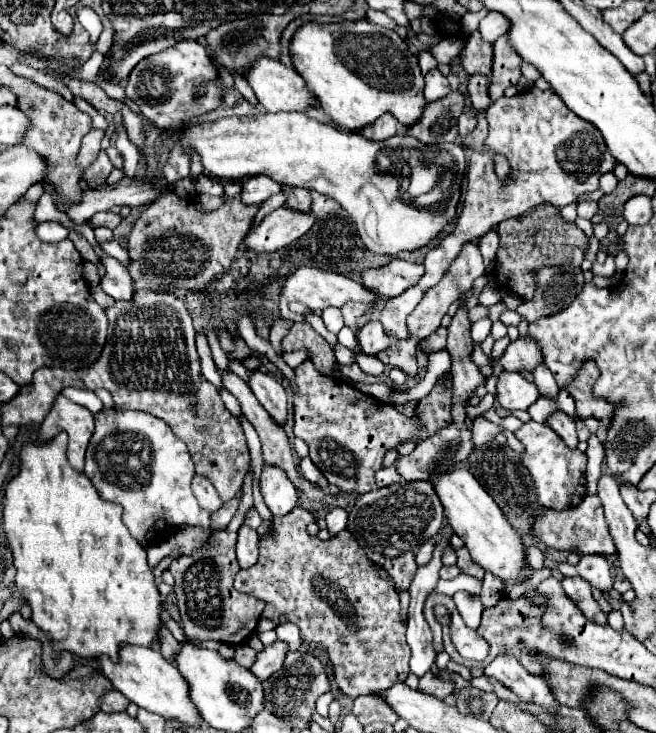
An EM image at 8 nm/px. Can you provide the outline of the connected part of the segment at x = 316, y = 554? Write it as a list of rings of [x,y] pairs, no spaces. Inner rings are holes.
[[[295,507],[285,517],[275,517],[273,527],[265,539],[259,543],[259,561],[251,569],[241,569],[235,577],[235,589],[249,593],[265,601],[263,617],[281,623],[297,623],[303,635],[303,641],[311,647],[323,647],[335,669],[335,681],[339,689],[349,697],[373,695],[391,685],[405,681],[409,675],[409,657],[411,649],[405,641],[405,625],[399,617],[399,595],[389,577],[377,573],[377,565],[367,559],[355,537],[345,529],[337,537],[321,541],[307,533],[307,525],[313,521],[313,515]]]

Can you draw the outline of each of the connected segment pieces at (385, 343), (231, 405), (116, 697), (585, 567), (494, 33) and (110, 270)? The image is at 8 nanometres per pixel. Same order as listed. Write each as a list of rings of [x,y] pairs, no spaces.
[[[369,321],[361,331],[359,331],[359,347],[361,347],[361,353],[365,355],[377,355],[379,351],[387,349],[393,339],[389,339],[385,333],[383,333],[383,327],[379,321]]]
[[[221,389],[220,395],[225,406],[233,416],[238,418],[242,415],[241,407],[238,400],[229,391],[227,391],[226,389]]]
[[[111,689],[111,691],[107,691],[105,693],[105,697],[103,699],[99,699],[99,709],[103,711],[103,713],[117,713],[117,711],[125,711],[127,709],[127,705],[129,705],[129,701],[127,699],[123,699],[121,697],[121,693],[117,691],[117,689]]]
[[[583,555],[583,559],[577,565],[559,563],[557,569],[565,577],[567,575],[581,575],[583,579],[587,579],[591,583],[591,587],[595,587],[603,595],[607,595],[613,589],[609,563],[607,563],[607,559],[603,555]]]
[[[489,13],[481,25],[479,25],[479,31],[483,35],[485,41],[495,41],[497,37],[505,35],[507,33],[507,19],[501,15],[501,13]]]
[[[95,245],[93,249],[95,249],[97,257],[103,259],[105,269],[107,269],[105,275],[103,275],[103,279],[101,279],[101,289],[103,289],[109,297],[113,297],[113,299],[131,301],[135,287],[133,287],[133,279],[129,277],[127,269],[125,269],[117,259],[109,257],[107,253],[103,253],[99,245]]]

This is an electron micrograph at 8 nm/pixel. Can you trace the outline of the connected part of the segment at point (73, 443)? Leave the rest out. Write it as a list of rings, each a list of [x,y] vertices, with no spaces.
[[[57,397],[51,413],[45,417],[45,421],[41,423],[41,429],[39,429],[39,441],[41,443],[47,443],[51,441],[55,435],[59,435],[59,431],[65,431],[69,435],[69,445],[67,445],[67,459],[71,463],[71,467],[75,471],[83,471],[83,457],[85,457],[85,449],[87,449],[87,443],[93,435],[93,415],[69,401],[67,397]]]

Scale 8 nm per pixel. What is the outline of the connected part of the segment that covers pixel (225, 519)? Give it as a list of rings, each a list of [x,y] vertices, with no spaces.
[[[235,497],[235,499],[231,499],[231,501],[227,501],[219,511],[215,511],[215,513],[211,515],[213,527],[215,527],[215,529],[221,529],[221,527],[229,525],[229,521],[233,519],[233,515],[235,515],[237,507],[239,507],[239,499],[237,499],[237,497]]]

